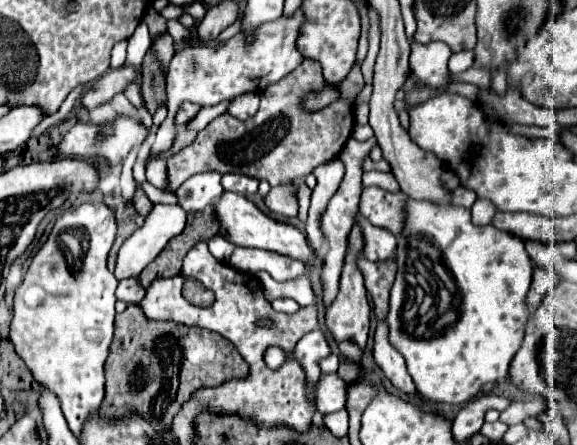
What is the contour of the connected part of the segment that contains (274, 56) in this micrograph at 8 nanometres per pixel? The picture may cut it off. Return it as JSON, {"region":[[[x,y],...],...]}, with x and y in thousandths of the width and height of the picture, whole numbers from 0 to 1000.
{"region":[[[501,45],[501,81],[490,81],[490,54],[456,54],[445,63],[442,94],[425,103],[421,81],[411,76],[393,90],[386,103],[338,103],[324,108],[300,126],[289,162],[289,265],[276,283],[265,328],[262,328],[262,364],[255,369],[255,409],[265,413],[272,427],[289,431],[289,355],[276,355],[279,342],[293,337],[303,315],[307,279],[303,261],[314,229],[328,225],[345,238],[373,238],[386,225],[411,220],[425,207],[452,211],[466,189],[490,180],[501,162],[508,162],[529,130],[515,112],[515,72],[522,72],[522,45]]]}

